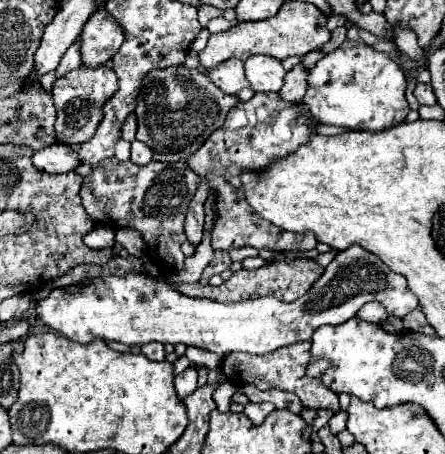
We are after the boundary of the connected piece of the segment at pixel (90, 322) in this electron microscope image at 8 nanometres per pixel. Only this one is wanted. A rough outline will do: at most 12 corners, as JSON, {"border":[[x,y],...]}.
{"border":[[351,245],[293,303],[179,295],[107,275],[39,301],[77,343],[265,355],[369,301],[417,309],[405,277]]}

